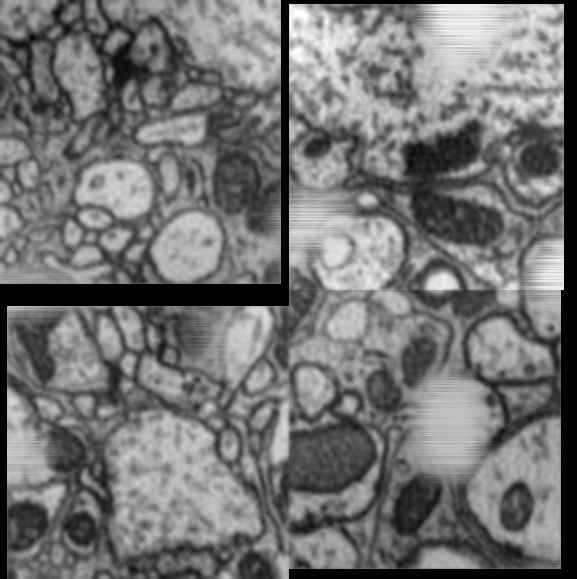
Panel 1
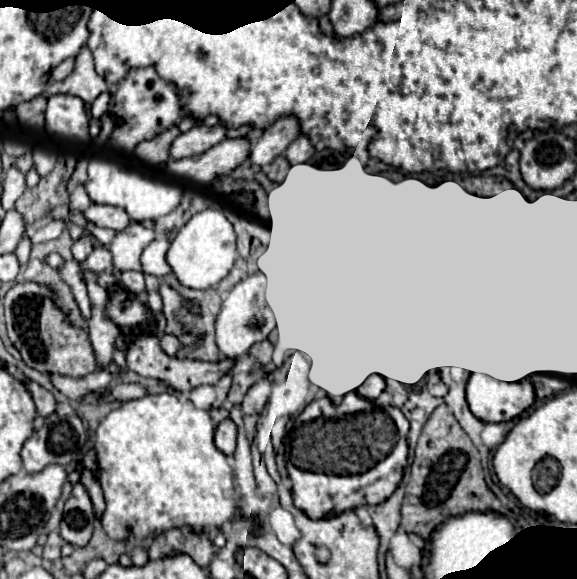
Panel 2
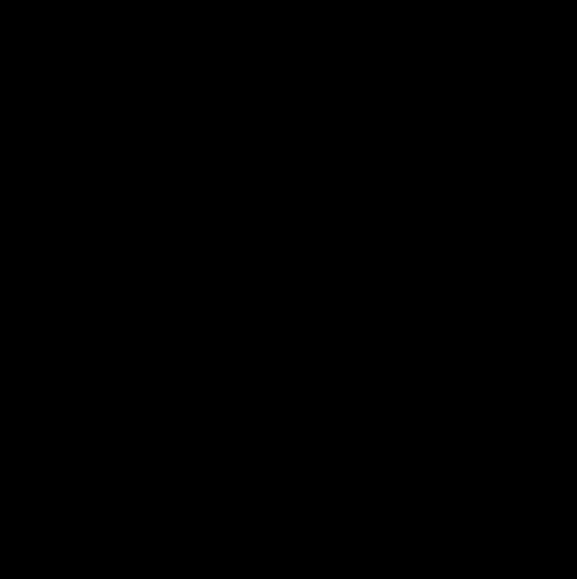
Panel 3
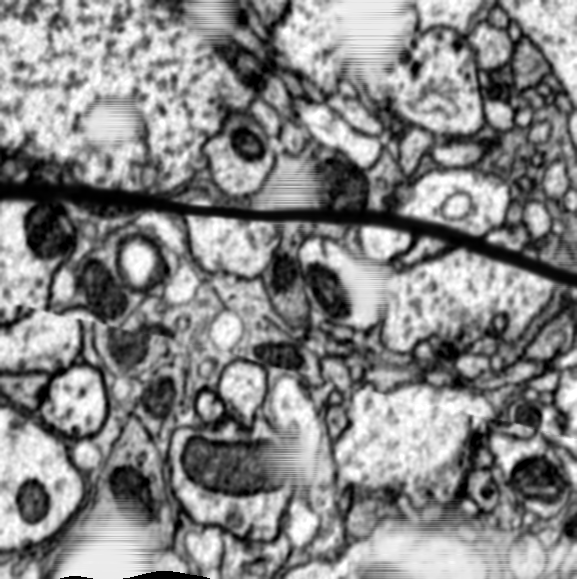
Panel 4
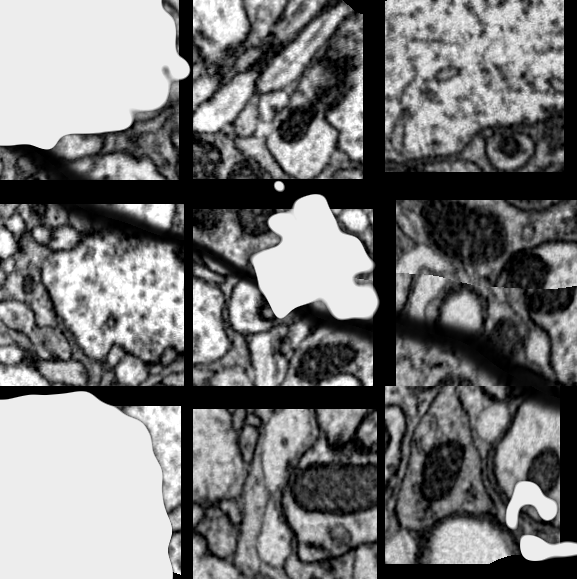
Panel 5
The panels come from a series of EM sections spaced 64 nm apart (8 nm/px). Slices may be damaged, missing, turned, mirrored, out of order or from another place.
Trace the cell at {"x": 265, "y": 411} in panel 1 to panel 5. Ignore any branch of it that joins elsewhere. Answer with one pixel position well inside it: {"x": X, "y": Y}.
{"x": 271, "y": 369}

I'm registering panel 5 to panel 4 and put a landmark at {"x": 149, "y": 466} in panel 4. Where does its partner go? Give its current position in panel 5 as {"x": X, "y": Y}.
{"x": 426, "y": 441}

